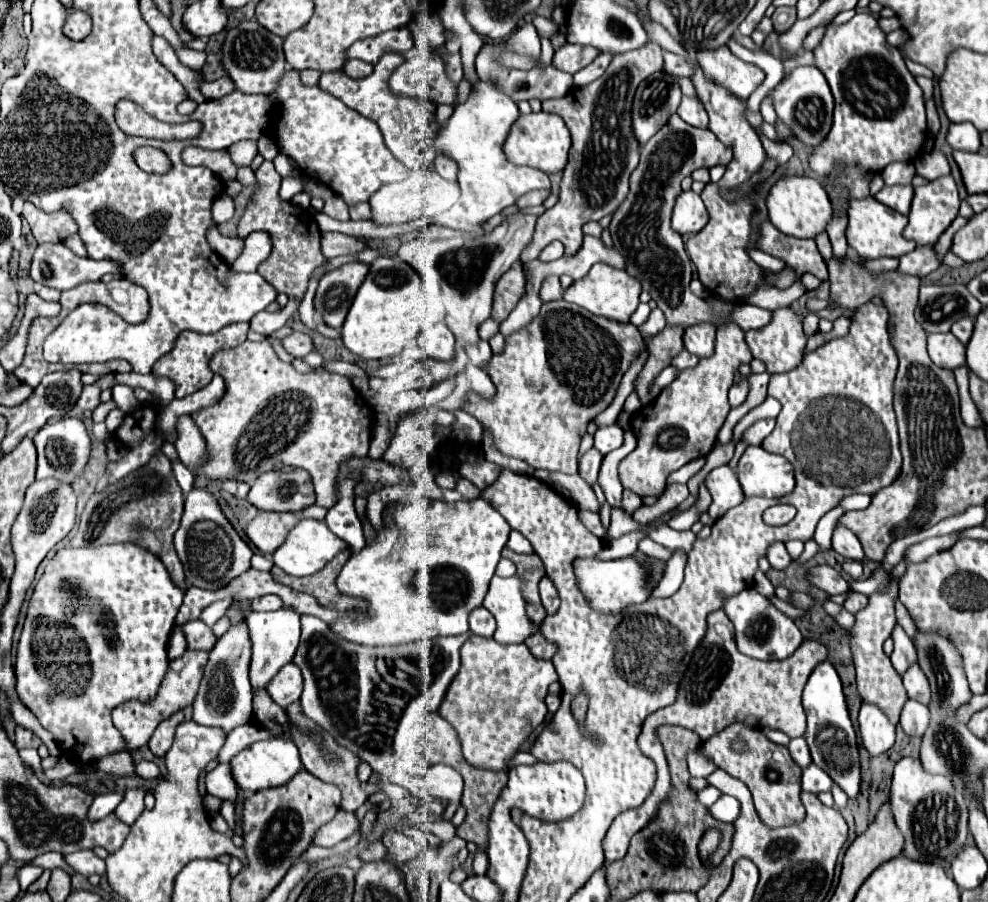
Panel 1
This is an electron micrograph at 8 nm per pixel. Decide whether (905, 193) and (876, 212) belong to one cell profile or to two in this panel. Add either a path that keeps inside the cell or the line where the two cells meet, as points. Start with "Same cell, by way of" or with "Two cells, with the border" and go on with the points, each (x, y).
Two cells, with the border (875, 196), (875, 198), (880, 203), (886, 205), (886, 207), (889, 207), (890, 209), (893, 209), (895, 212), (907, 216)

